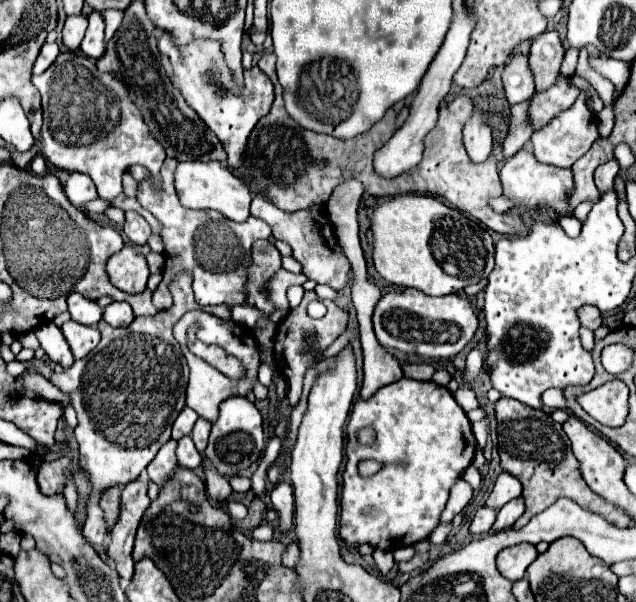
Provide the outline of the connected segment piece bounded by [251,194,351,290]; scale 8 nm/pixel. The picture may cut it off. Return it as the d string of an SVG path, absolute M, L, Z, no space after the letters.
M259 194L251 202L251 216L261 218L263 222L267 222L271 226L271 230L273 230L273 238L283 240L293 248L293 258L297 262L301 262L303 274L309 280L315 280L317 284L327 284L333 290L341 290L343 286L349 284L349 280L351 280L349 260L345 258L341 246L337 244L337 240L333 236L333 228L331 228L329 220L327 220L325 212L319 206L299 210L299 212L283 212L283 210L279 210L277 206L267 202Z

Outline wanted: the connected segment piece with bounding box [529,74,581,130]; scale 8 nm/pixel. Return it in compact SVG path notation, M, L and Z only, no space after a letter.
M561 74L555 84L543 92L537 92L529 102L529 124L539 130L549 120L553 120L559 112L567 110L579 96L579 88L569 84L569 80Z

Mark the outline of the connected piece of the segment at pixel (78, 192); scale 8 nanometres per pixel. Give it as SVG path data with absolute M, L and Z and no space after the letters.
M71 172L69 180L65 182L65 194L71 200L71 204L75 204L77 208L87 204L89 200L99 198L93 180L87 174L79 174L79 172Z

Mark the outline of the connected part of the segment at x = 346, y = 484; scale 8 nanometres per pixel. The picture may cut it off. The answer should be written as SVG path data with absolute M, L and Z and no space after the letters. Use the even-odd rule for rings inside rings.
M401 378L395 384L379 388L371 398L359 398L353 404L346 428L347 466L343 472L343 486L340 497L339 536L347 544L371 544L379 550L397 550L401 546L413 546L425 540L437 526L441 512L445 510L449 490L463 470L473 462L475 456L475 436L471 432L471 422L463 408L455 402L453 394L435 382L419 382L411 378ZM361 428L375 430L373 444L359 444L357 432ZM361 460L377 460L381 470L373 476L361 476L357 466Z

